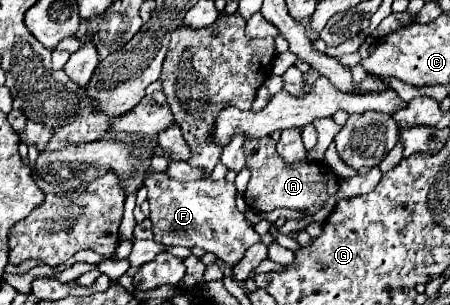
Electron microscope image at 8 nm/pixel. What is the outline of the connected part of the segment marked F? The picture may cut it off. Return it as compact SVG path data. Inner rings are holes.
M164 172L152 178L144 178L144 186L148 188L150 202L150 220L154 242L170 246L186 246L186 248L202 248L218 256L218 260L236 266L244 252L260 242L260 234L246 220L242 212L236 208L236 186L226 180L194 180L194 182L178 182L170 180Z

